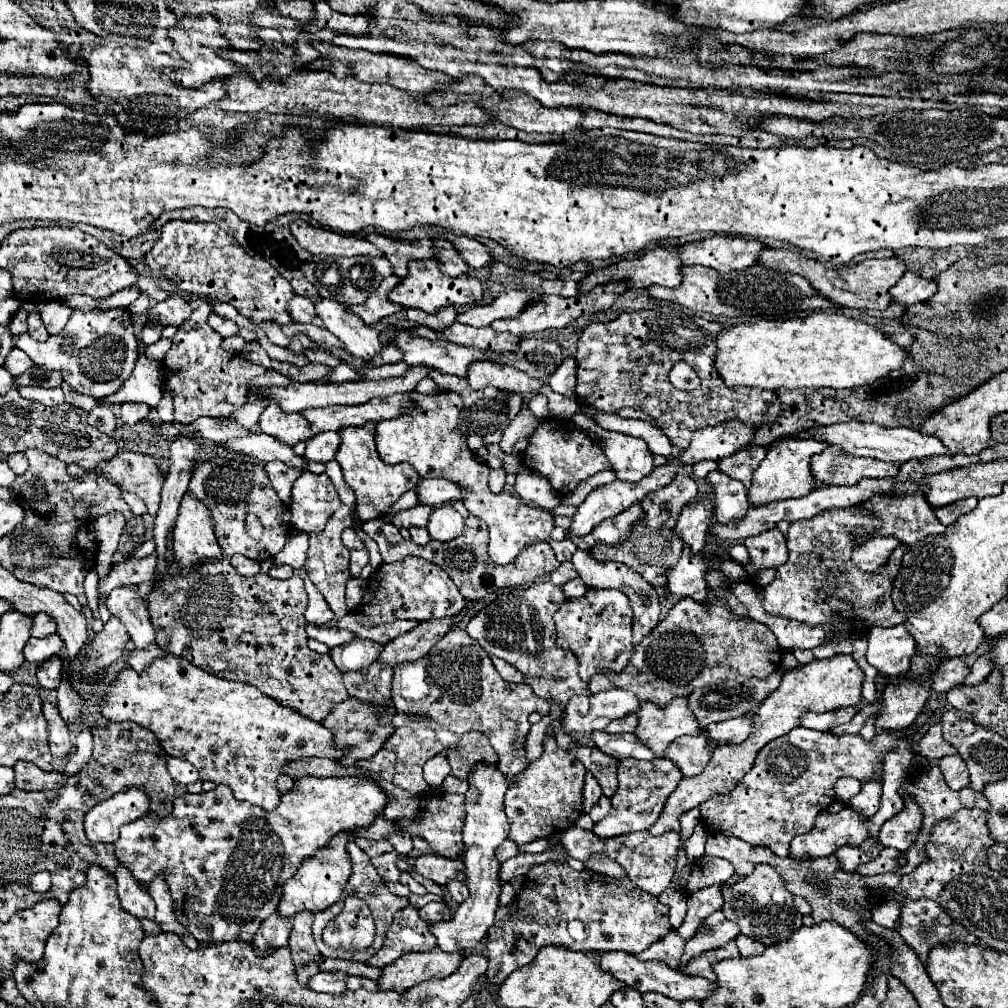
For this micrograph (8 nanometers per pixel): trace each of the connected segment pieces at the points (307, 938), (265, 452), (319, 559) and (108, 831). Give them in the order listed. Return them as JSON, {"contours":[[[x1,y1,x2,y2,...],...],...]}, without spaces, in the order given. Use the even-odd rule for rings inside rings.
{"contours":[[[296,914,288,940,288,948,292,952,292,962,300,986,306,986,310,976,318,974,318,958,322,958,312,940,312,930,310,930,312,918,314,914]],[[262,432,248,434,244,438,232,438,226,442,218,442,218,446,224,446,234,452,242,452,246,456,260,460,260,462,280,460,280,462,288,462,290,466,298,466,298,468,302,468,306,464,306,460,296,456,290,446,282,446,276,438,270,438]],[[342,504,328,520,326,528,322,532,314,532,310,534,310,548,308,548,308,558,304,562,304,570,308,574,308,578,314,582,314,586,322,592,322,596,326,598,328,606,332,608,332,612,336,614,336,618,342,618,344,614,348,614,346,602,344,602,344,586,350,578,348,572,348,562,350,562,350,550,346,550,346,546,342,546,340,534,344,528,352,526,354,520,354,508]],[[126,790,122,794,114,794,114,798,100,802,86,814,86,836,92,842,116,842,120,826,142,818,146,814,146,806,148,802,142,790]]]}

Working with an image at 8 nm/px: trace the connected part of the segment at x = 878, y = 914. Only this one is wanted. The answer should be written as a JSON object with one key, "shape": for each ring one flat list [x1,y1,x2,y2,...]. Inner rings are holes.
{"shape":[[883,900,876,904,874,910,872,910,872,920,876,924,882,924,882,926,888,926,888,928,894,928,898,924,898,916,900,916,900,906,894,902,894,900]]}

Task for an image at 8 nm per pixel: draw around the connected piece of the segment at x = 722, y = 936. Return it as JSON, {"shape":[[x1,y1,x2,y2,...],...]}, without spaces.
{"shape":[[722,910,712,912,708,918,702,920,696,934,686,940,684,952,682,952,682,964,690,962,690,958,704,954,704,950,714,950,718,946,724,946,726,942,734,940,740,934,740,928,736,922,728,920]]}

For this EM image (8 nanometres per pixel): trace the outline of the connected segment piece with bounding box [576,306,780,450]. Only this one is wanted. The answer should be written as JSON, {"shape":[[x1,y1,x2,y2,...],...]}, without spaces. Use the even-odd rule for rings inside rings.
{"shape":[[672,306,620,314,608,324,588,324,578,338,576,350,576,398,584,406,606,412,618,412,624,406,640,408,656,418,672,444,682,450,690,446,694,430,702,426,714,426,732,418,756,428,772,424,780,414,780,402,774,392,728,387,714,374,714,338,720,330,722,324],[680,360,690,364,700,378,700,386,692,392,682,392,668,380,668,372]]}

